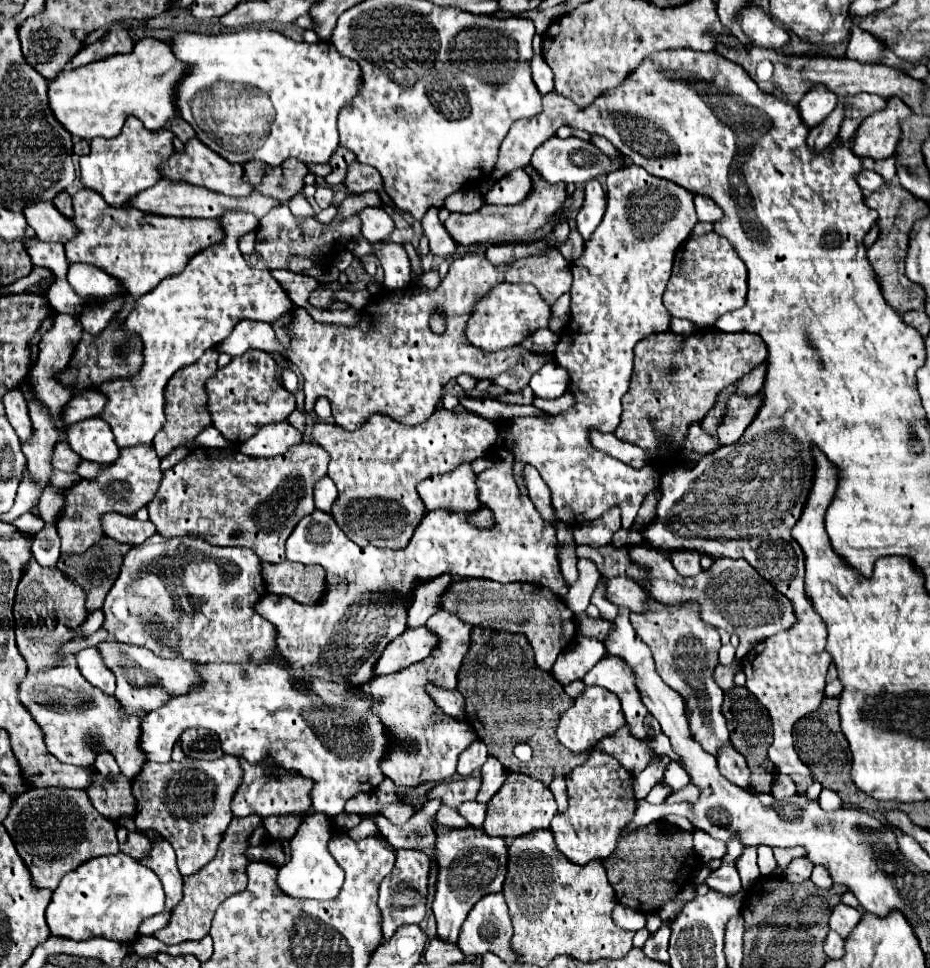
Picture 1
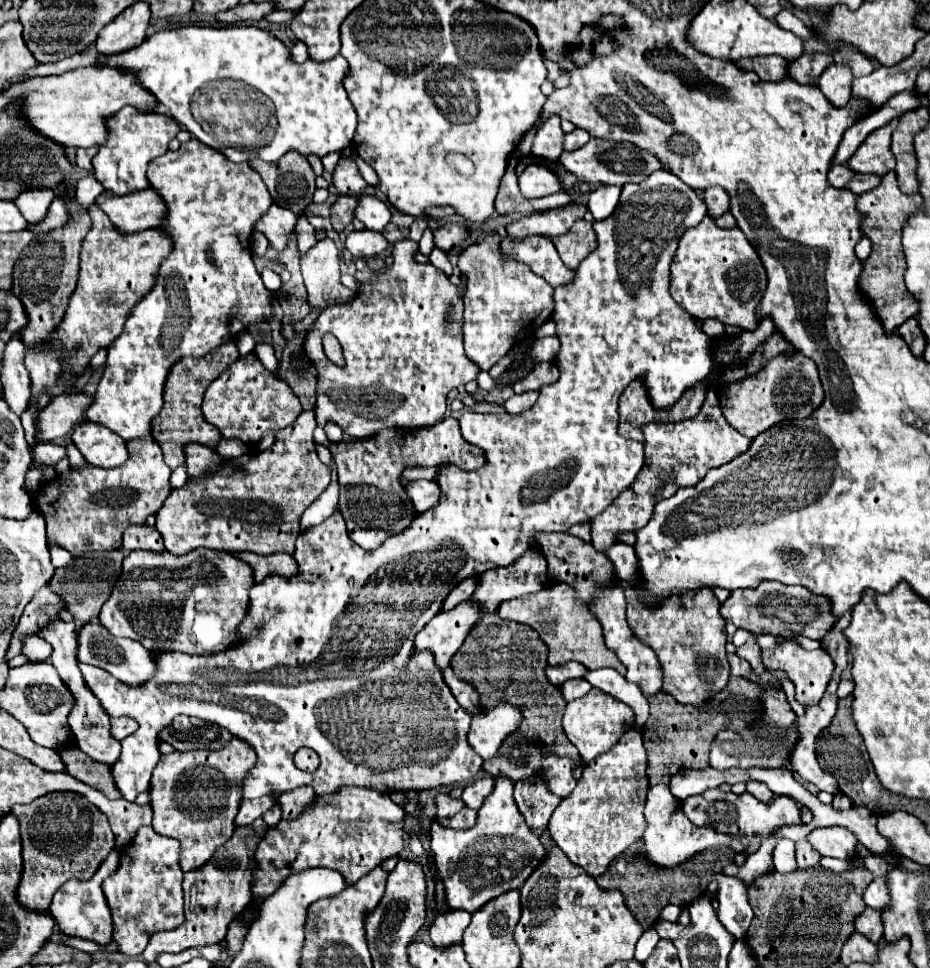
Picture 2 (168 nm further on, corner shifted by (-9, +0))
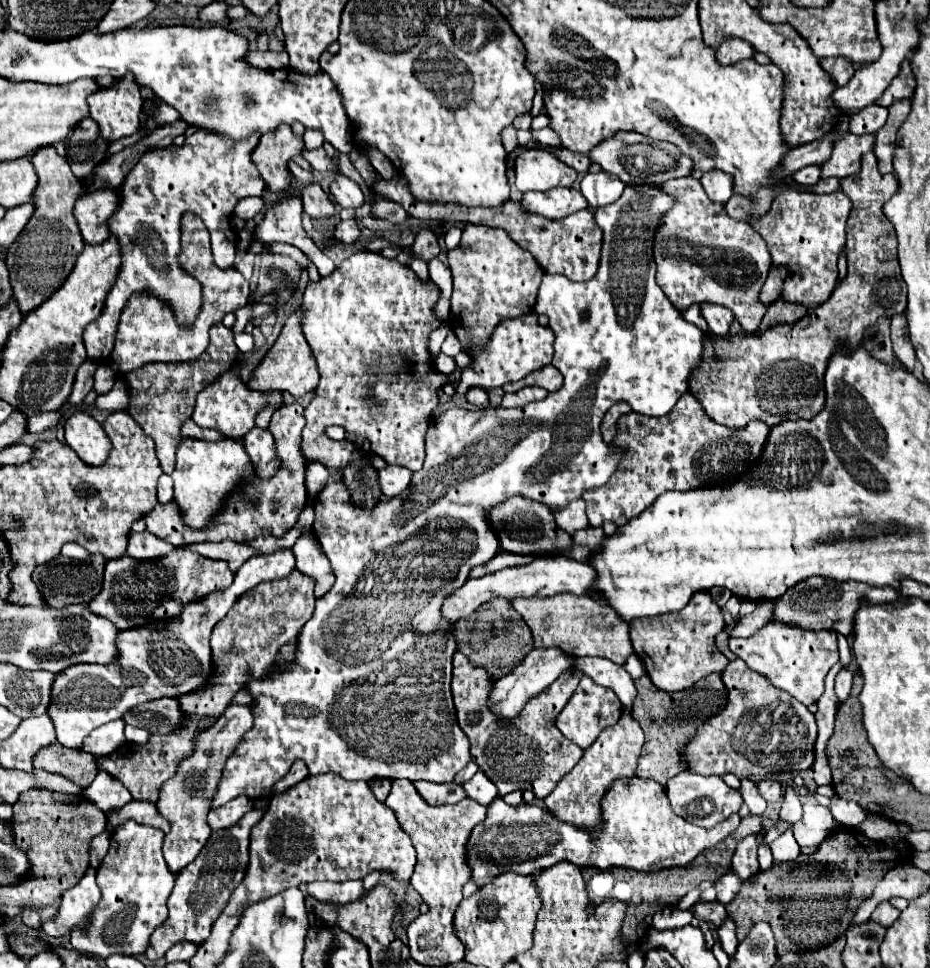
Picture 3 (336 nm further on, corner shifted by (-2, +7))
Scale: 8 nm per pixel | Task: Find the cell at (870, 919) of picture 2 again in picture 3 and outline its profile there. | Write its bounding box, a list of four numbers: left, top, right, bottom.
[872,901,900,927]

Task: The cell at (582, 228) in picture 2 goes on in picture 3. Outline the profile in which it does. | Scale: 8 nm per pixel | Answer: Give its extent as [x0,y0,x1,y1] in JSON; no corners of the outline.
[376,175,602,281]

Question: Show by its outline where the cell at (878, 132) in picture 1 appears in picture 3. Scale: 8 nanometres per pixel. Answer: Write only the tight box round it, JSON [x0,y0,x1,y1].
[822,135,874,179]

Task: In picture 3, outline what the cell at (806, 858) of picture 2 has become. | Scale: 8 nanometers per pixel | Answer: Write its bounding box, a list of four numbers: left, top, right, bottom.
[792,797,836,847]

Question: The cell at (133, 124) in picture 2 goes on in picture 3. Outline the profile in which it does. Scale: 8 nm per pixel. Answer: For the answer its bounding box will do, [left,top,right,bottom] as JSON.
[88,75,142,139]

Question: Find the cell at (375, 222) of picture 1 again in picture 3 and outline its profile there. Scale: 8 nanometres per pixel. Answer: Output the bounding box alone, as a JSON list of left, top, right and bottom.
[330,175,364,209]

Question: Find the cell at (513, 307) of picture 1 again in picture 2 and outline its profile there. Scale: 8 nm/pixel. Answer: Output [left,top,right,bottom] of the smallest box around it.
[457,236,555,370]

